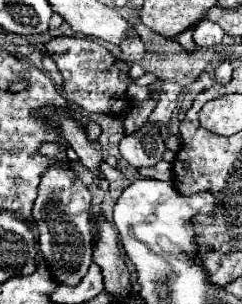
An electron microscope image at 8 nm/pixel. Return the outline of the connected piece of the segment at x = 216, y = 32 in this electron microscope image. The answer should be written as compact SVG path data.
M204 19L202 23L198 23L194 27L194 39L198 43L198 49L202 49L202 51L206 51L210 47L216 47L222 41L222 37L224 37L222 27L216 25L210 19Z

